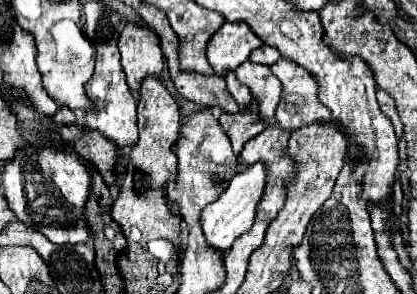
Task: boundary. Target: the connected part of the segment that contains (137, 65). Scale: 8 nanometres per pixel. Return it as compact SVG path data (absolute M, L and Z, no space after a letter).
M127 24L119 36L121 64L127 74L127 84L131 92L139 92L141 82L147 76L157 76L163 72L163 52L157 34L149 28Z

